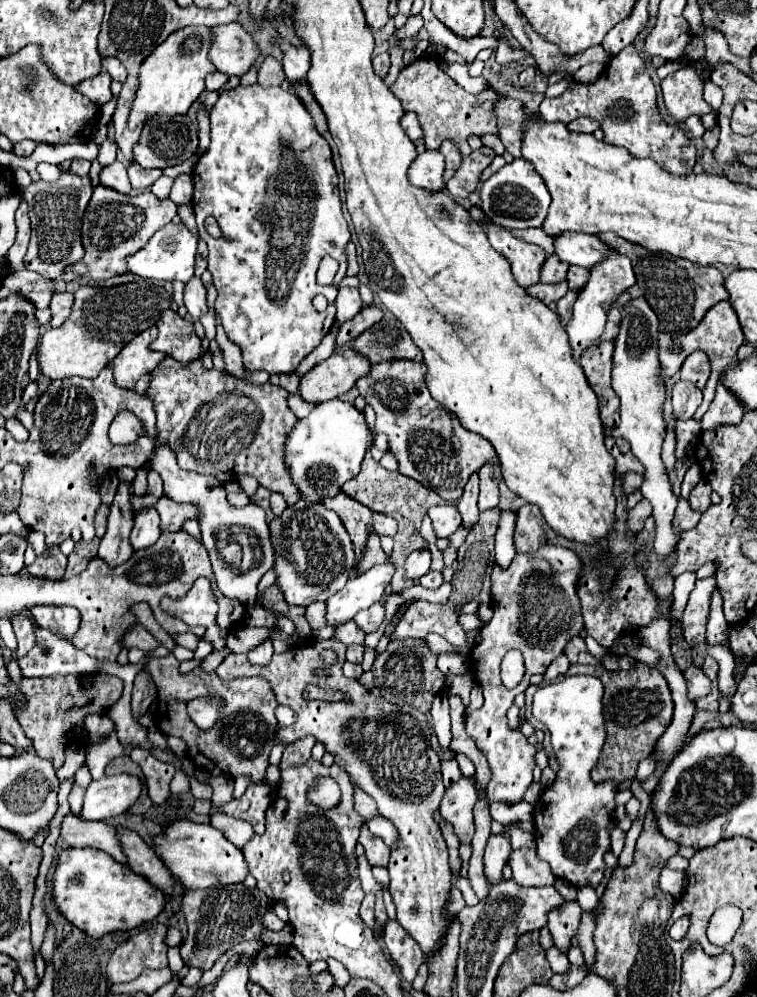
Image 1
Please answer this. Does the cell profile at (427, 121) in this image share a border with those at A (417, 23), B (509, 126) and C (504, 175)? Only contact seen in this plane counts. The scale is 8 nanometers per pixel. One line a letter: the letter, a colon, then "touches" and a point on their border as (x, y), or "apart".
A: apart
B: touches (494, 112)
C: apart

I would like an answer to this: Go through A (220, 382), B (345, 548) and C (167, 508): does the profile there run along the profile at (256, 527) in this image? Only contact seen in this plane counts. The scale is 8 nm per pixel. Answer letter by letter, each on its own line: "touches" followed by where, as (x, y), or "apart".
A: touches (189, 470)
B: touches (271, 544)
C: touches (184, 502)

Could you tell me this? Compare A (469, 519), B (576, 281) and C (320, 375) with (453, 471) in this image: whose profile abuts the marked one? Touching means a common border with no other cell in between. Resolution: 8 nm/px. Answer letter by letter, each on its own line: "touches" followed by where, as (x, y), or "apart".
A: touches (465, 484)
B: apart
C: touches (365, 375)

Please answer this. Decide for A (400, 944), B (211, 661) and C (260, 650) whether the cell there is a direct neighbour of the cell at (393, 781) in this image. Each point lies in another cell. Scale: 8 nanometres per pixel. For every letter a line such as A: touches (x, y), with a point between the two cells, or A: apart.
A: touches (412, 937)
B: touches (220, 662)
C: touches (258, 664)

